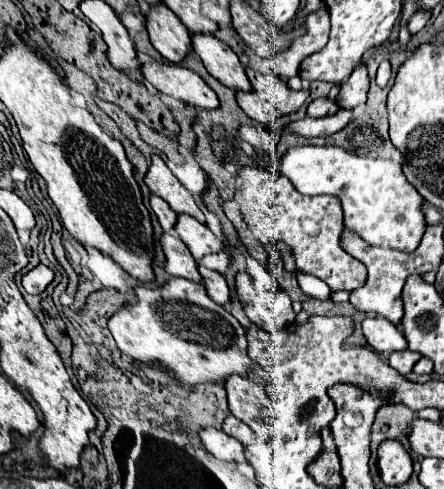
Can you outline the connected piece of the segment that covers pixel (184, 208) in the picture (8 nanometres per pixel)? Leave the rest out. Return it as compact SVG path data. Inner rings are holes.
M153 154L151 156L151 166L145 176L145 184L149 190L161 198L173 208L177 214L189 214L199 222L205 222L205 214L199 208L197 200L187 192L187 188L173 176L173 172L165 166L165 162Z

